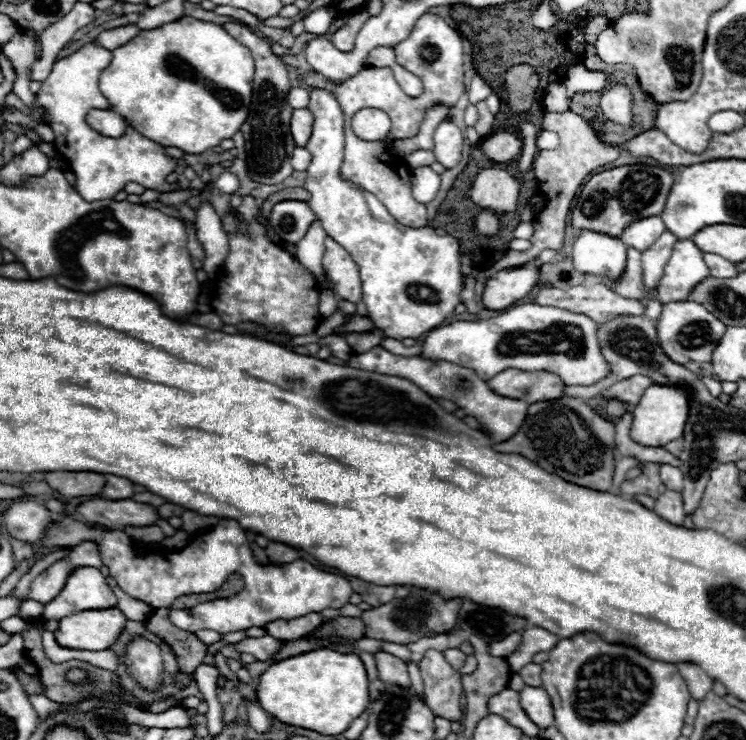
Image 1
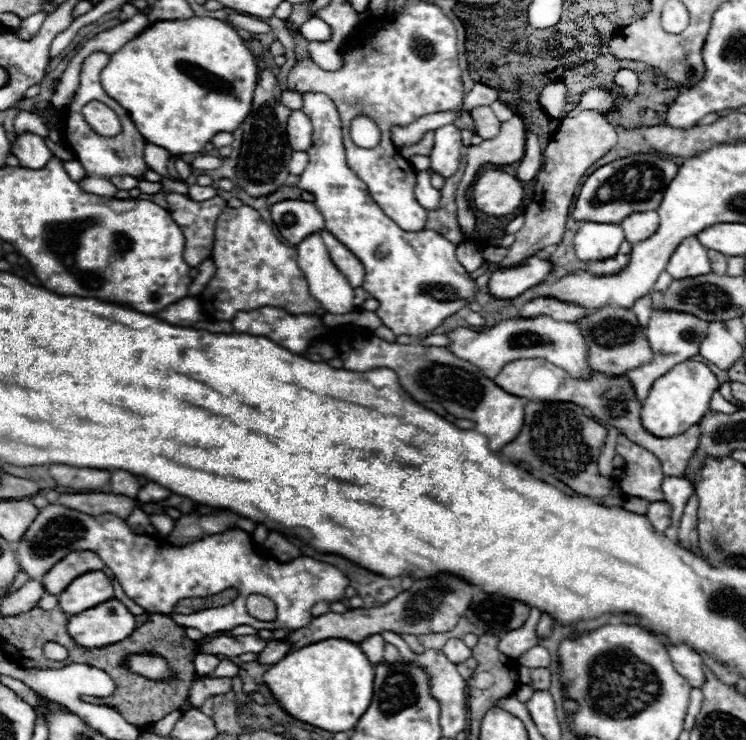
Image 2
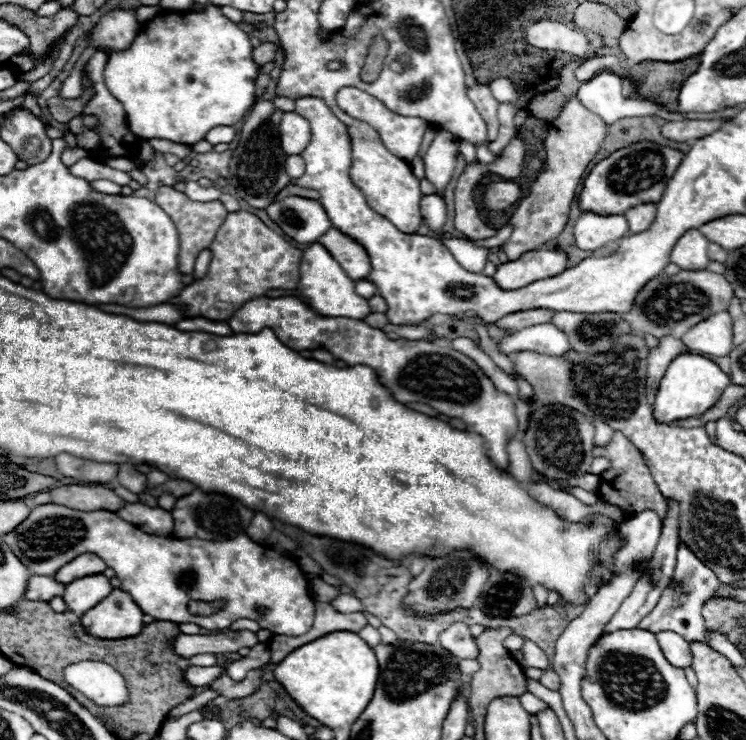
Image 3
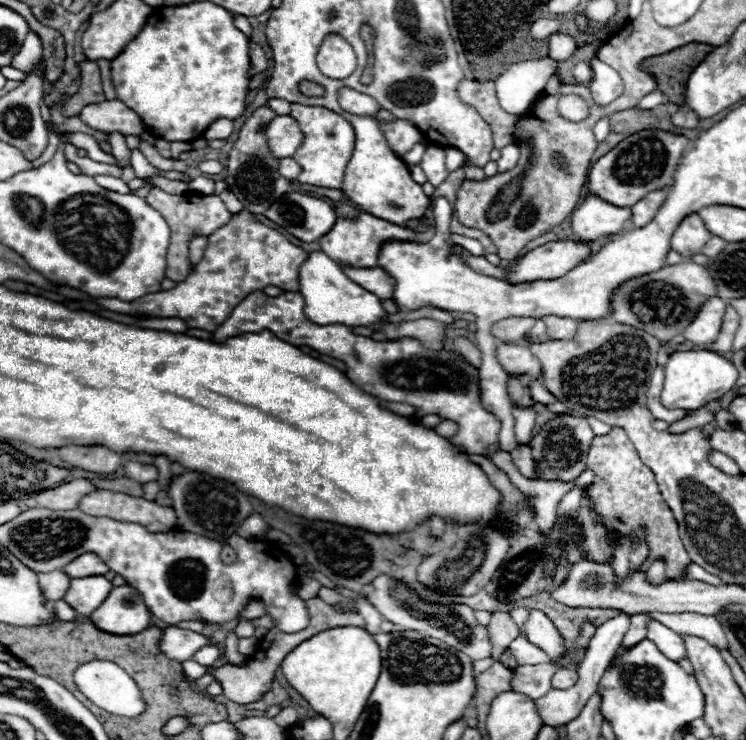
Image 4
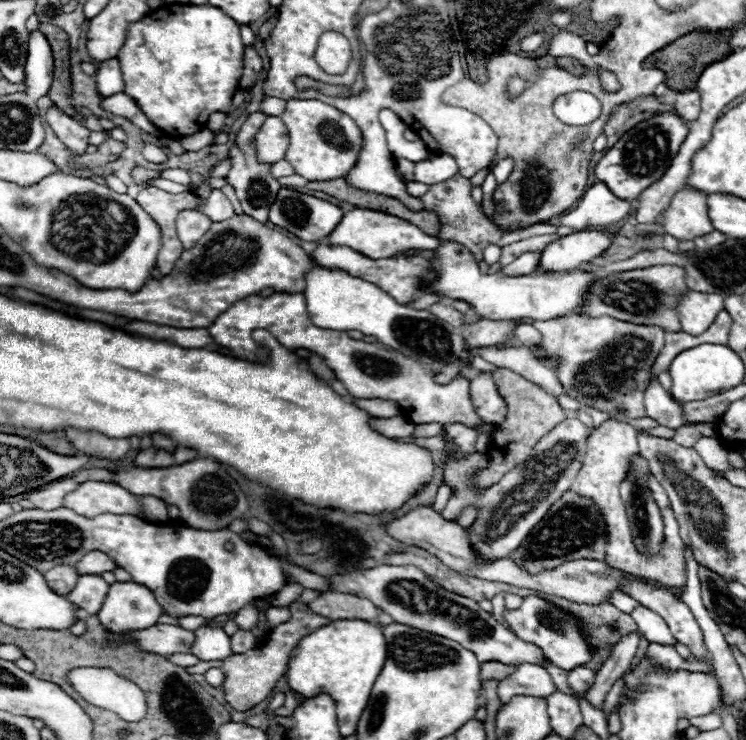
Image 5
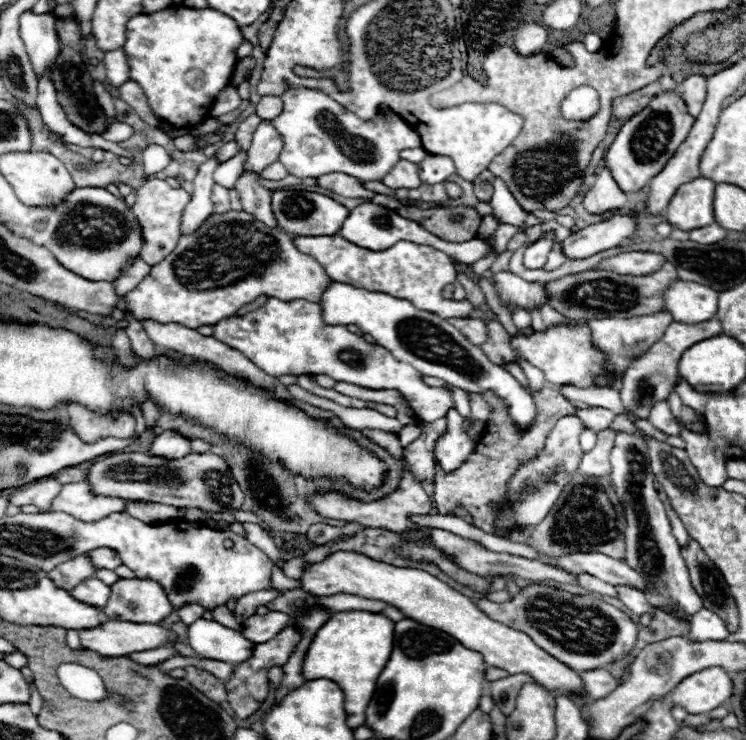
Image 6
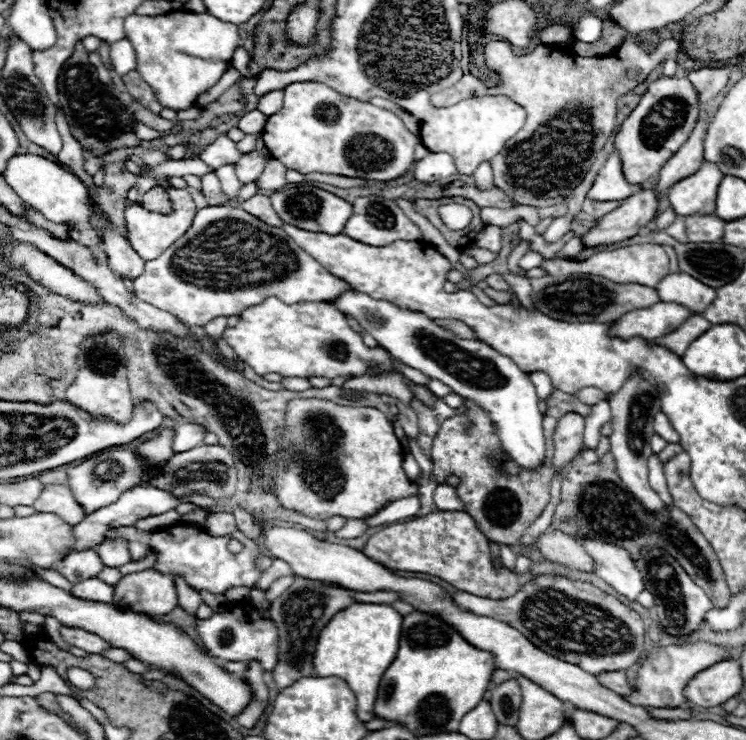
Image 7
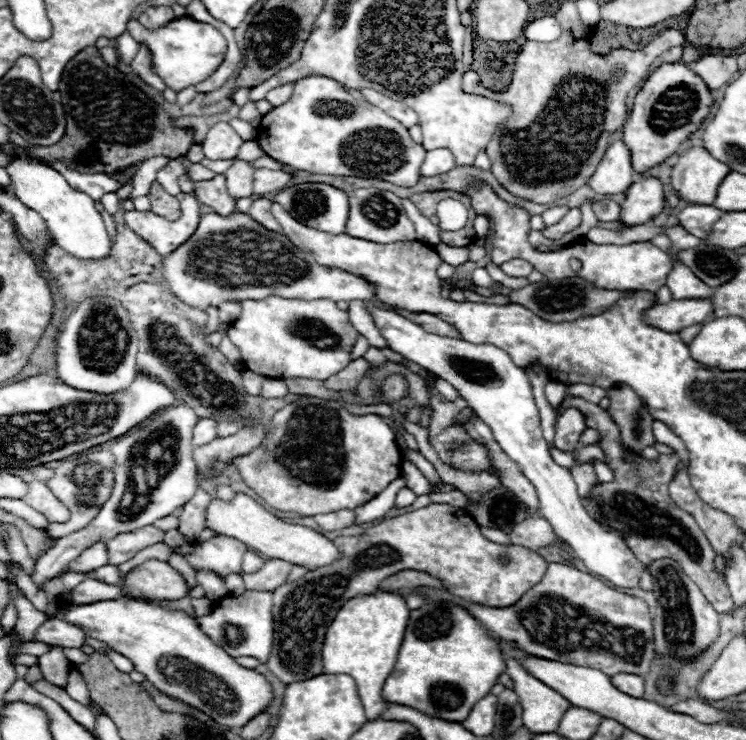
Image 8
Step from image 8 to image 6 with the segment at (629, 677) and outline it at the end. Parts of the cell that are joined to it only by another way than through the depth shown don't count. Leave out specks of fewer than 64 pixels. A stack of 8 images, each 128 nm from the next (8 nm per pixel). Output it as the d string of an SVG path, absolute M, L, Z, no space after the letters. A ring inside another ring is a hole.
M590 670L590 672L580 672L580 678L584 680L586 686L586 696L590 700L598 700L600 696L608 696L608 692L614 692L618 688L618 680L608 672L608 670Z

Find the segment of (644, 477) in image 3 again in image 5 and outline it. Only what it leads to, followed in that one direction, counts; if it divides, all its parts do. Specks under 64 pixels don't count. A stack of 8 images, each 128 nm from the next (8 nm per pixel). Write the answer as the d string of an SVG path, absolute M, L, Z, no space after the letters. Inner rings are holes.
M606 420L600 428L596 428L592 432L592 436L588 438L588 450L586 456L582 460L582 468L574 480L574 488L588 498L594 498L596 504L602 508L606 524L608 524L608 554L604 558L606 564L612 564L614 568L626 570L630 574L636 576L652 576L652 580L664 580L664 584L680 584L684 586L686 576L684 576L684 554L682 554L682 538L680 528L678 528L678 520L670 508L670 500L664 492L664 488L654 480L654 476L650 476L650 490L652 496L656 500L656 504L660 506L662 518L664 518L664 534L666 534L666 544L662 550L662 556L658 558L646 558L642 554L638 554L638 550L632 544L632 532L628 528L628 518L626 518L626 510L620 502L620 482L626 476L626 466L628 466L628 458L632 454L638 452L638 444L636 444L636 428L632 428L630 424L624 422L616 422L616 420Z

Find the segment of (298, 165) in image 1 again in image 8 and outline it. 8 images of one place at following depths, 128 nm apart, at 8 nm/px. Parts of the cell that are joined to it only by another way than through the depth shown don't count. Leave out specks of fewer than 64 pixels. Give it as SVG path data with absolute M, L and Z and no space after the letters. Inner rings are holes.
M258 168L254 172L254 194L266 194L266 192L280 192L286 188L286 184L292 180L288 172L282 170L268 170L268 168Z

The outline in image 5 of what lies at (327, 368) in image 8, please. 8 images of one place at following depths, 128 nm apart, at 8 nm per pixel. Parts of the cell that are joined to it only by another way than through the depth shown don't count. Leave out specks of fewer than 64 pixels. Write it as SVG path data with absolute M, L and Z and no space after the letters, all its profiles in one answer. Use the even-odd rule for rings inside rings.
M274 292L268 298L260 298L260 296L250 296L244 298L240 302L236 302L232 308L228 308L224 314L220 314L216 318L216 322L208 328L212 340L218 346L224 346L232 352L236 352L240 358L250 360L250 362L258 362L264 364L268 362L268 348L264 344L256 344L252 336L252 330L268 330L284 348L296 352L300 348L316 354L320 360L326 362L326 366L336 374L336 378L340 378L346 386L346 390L350 392L350 396L354 398L382 398L382 400L394 400L402 406L404 414L408 416L410 422L414 424L430 424L430 422L438 422L438 424L446 424L446 422L462 422L466 426L474 426L480 420L480 416L474 412L474 406L470 402L470 380L468 378L454 378L450 384L434 384L434 374L428 366L418 364L416 360L402 356L400 352L384 346L384 344L366 344L362 340L352 340L346 332L340 330L326 330L326 328L318 328L312 324L308 310L306 310L306 300L302 294L278 294Z

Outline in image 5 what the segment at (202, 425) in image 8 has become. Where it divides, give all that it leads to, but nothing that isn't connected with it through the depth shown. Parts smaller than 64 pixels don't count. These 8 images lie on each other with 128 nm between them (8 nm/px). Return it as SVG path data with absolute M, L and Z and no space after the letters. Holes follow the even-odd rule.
M148 448L148 450L142 450L136 460L134 460L138 466L146 466L146 468L166 468L166 466L172 466L174 464L174 456L166 450L156 450L156 448Z

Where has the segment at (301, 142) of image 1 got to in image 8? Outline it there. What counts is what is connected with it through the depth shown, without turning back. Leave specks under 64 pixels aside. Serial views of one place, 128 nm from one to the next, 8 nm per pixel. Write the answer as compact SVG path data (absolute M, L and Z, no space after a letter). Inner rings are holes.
M234 160L234 164L224 172L226 188L232 200L252 196L252 174L254 168L244 160Z

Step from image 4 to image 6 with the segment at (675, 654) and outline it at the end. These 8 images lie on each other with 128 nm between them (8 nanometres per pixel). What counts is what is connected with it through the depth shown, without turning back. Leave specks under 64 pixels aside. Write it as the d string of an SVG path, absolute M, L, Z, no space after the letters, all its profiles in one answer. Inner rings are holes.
M616 586L616 592L618 592L618 598L634 612L634 614L642 614L642 612L654 612L654 608L646 602L644 594L636 588L628 588L628 586Z

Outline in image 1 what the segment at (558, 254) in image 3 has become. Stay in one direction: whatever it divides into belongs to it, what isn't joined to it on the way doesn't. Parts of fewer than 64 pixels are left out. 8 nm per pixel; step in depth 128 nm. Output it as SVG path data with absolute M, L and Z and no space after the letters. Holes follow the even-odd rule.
M534 262L512 270L496 272L484 288L482 304L490 310L504 310L516 300L524 298L540 280L540 268Z

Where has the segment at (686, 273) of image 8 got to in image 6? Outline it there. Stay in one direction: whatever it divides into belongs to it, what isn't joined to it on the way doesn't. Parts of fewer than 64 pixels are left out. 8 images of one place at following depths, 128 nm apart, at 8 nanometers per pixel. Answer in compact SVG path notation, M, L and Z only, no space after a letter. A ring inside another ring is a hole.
M668 288L664 292L664 304L672 312L674 322L696 324L716 316L718 292L674 292L674 288Z

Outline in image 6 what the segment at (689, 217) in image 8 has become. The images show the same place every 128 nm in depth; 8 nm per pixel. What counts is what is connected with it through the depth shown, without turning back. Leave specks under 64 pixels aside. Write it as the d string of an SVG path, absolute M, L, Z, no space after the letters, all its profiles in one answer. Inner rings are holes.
M710 224L708 228L694 228L690 232L690 240L698 244L716 244L726 238L726 230L720 228L720 224Z

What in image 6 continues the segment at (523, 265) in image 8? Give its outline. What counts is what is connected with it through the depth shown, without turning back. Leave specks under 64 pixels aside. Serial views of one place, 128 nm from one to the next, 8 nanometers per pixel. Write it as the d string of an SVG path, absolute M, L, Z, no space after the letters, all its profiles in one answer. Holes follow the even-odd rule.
M544 232L544 236L538 242L534 242L532 246L526 248L526 252L524 252L524 266L530 268L530 270L542 268L546 264L548 252L552 250L554 242L556 242L554 232Z

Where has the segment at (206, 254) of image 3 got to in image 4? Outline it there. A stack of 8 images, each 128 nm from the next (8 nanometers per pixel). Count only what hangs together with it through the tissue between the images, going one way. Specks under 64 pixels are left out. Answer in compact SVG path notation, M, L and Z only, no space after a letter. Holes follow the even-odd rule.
M194 236L190 240L190 246L188 246L188 256L190 256L190 262L196 264L200 262L202 254L204 254L204 248L206 248L206 236Z

